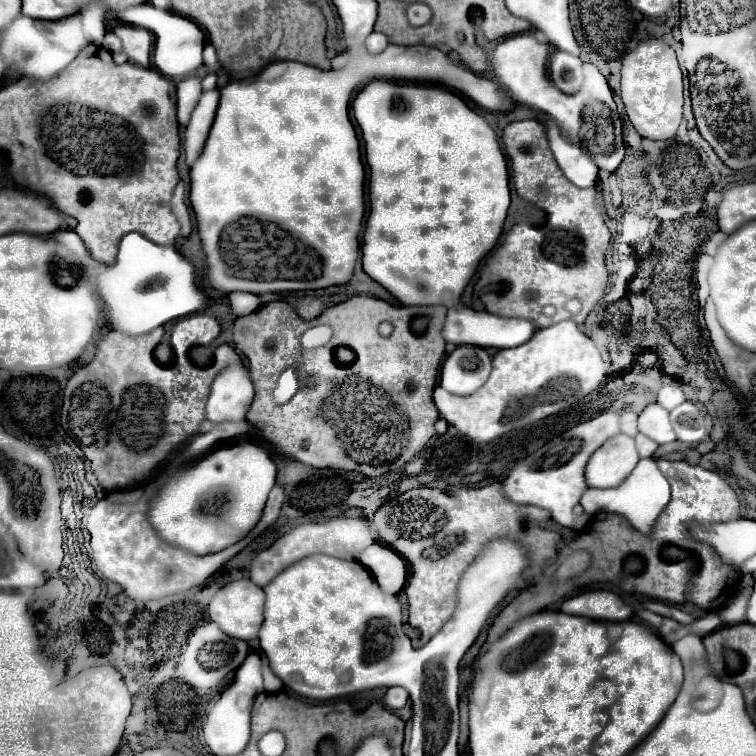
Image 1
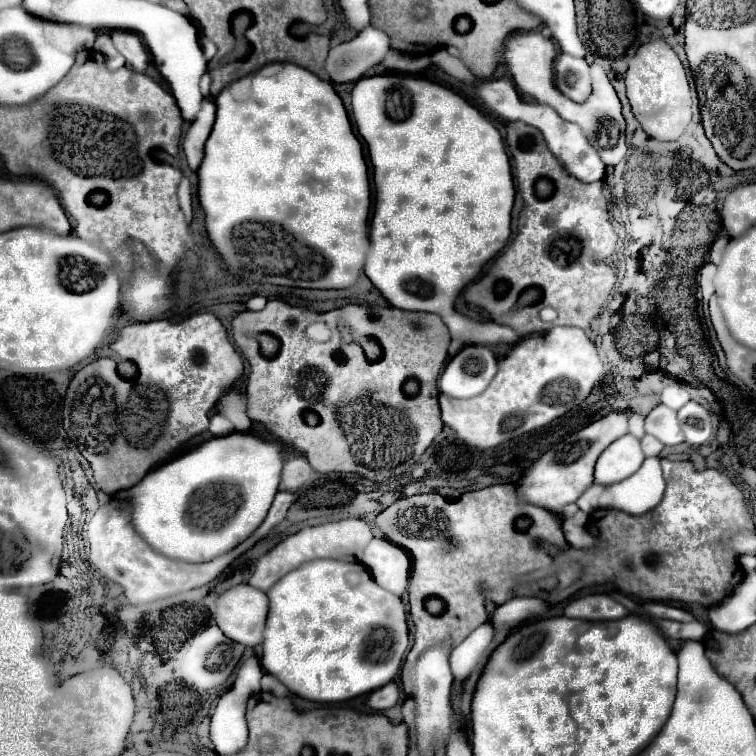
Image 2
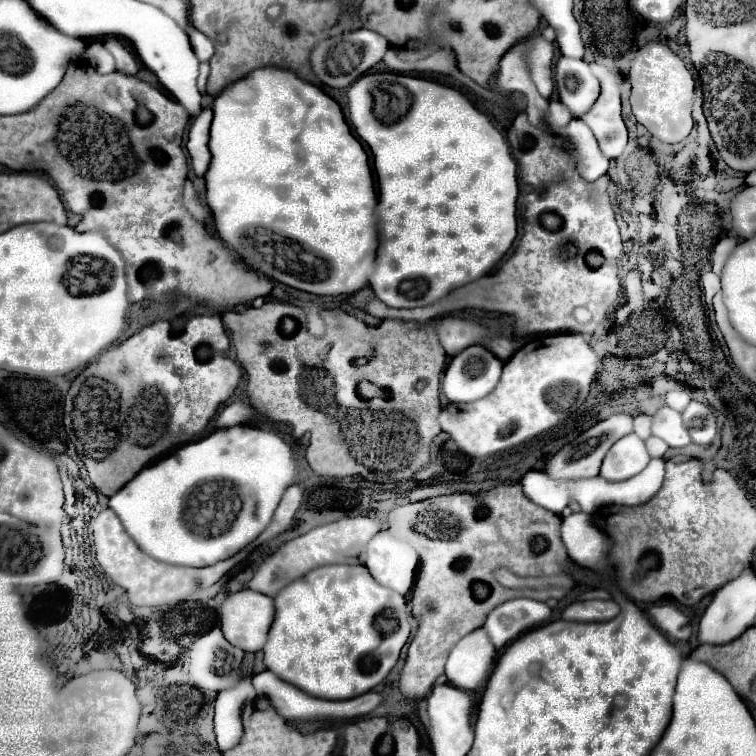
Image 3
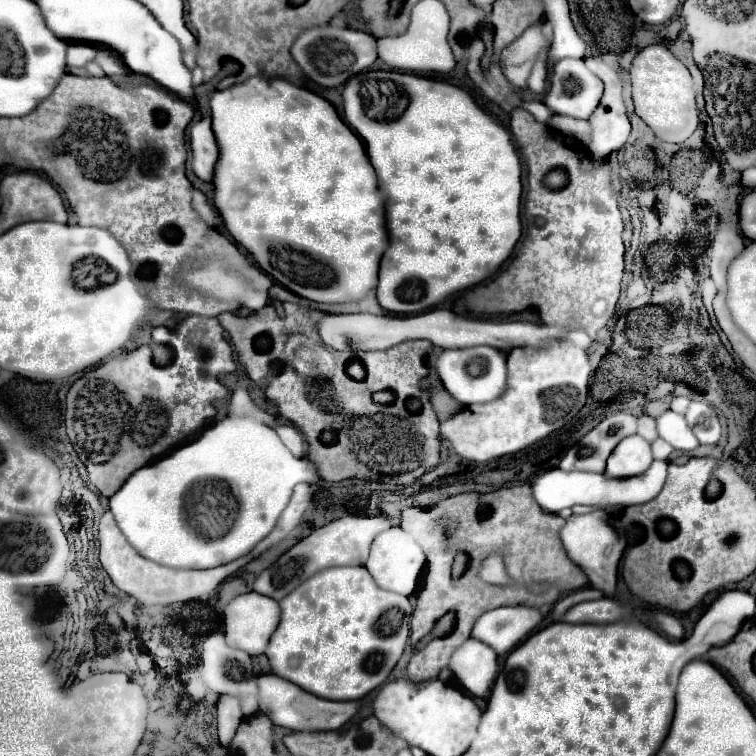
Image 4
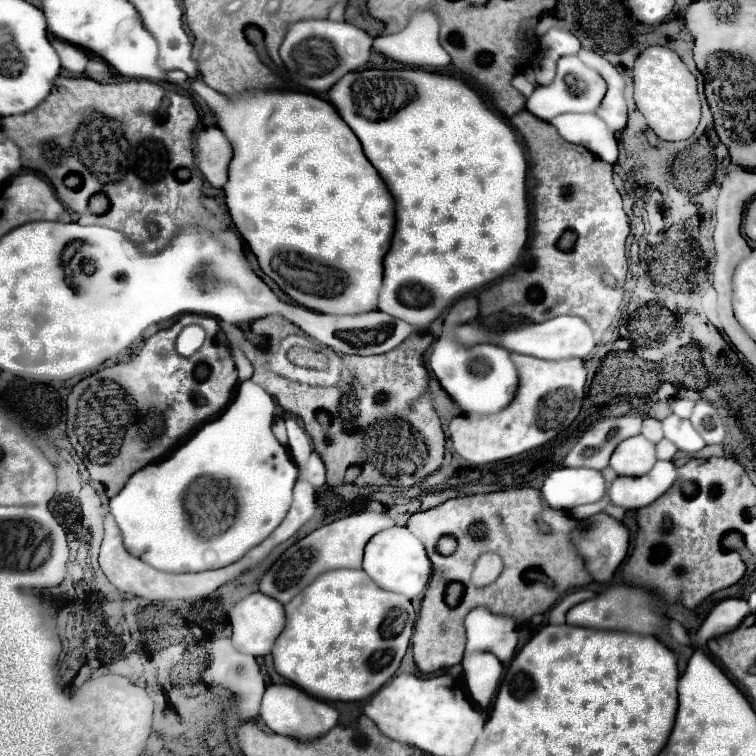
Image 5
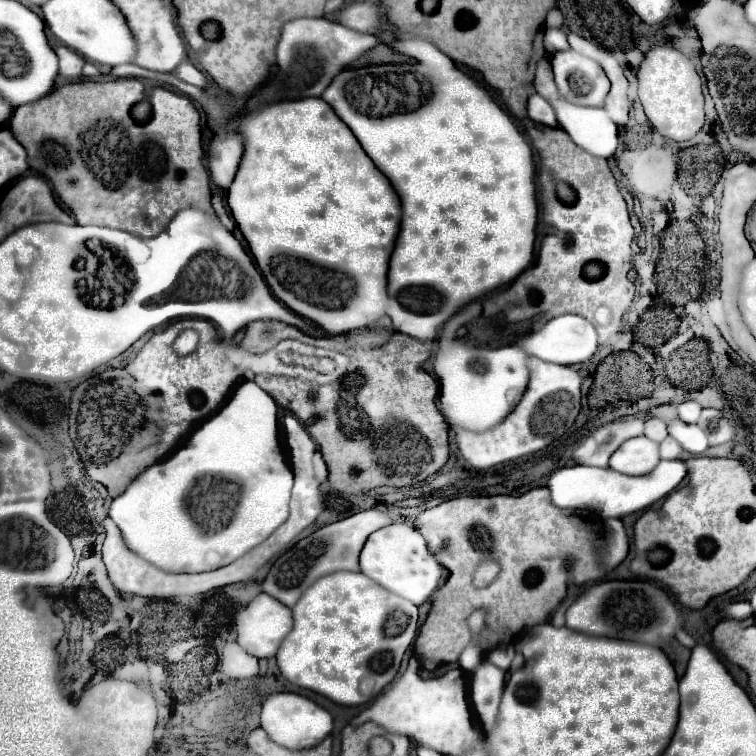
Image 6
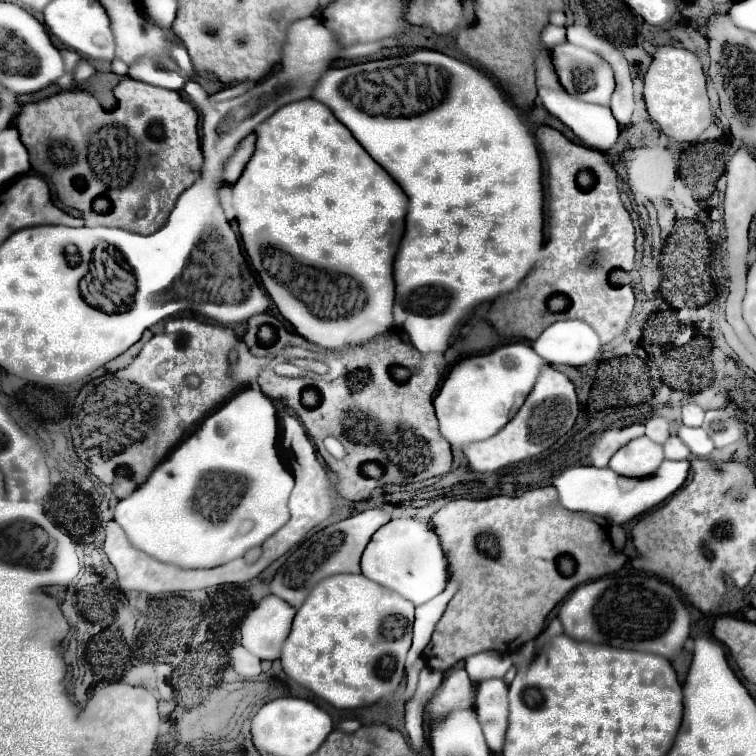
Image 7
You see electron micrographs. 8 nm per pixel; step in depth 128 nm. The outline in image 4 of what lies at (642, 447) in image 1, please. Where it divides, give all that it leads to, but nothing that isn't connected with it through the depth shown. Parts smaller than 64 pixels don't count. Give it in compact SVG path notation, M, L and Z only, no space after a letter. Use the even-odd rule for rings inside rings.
M656 438L656 440L652 442L652 456L654 456L656 460L668 460L670 452L672 452L672 446L670 446L668 442L664 442L664 440L660 440L660 438Z

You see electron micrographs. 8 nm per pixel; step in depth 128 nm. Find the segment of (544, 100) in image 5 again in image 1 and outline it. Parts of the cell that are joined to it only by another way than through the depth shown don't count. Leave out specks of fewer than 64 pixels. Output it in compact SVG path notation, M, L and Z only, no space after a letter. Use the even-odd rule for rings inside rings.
M552 52L550 56L550 80L562 92L578 92L582 84L582 60L568 52Z

